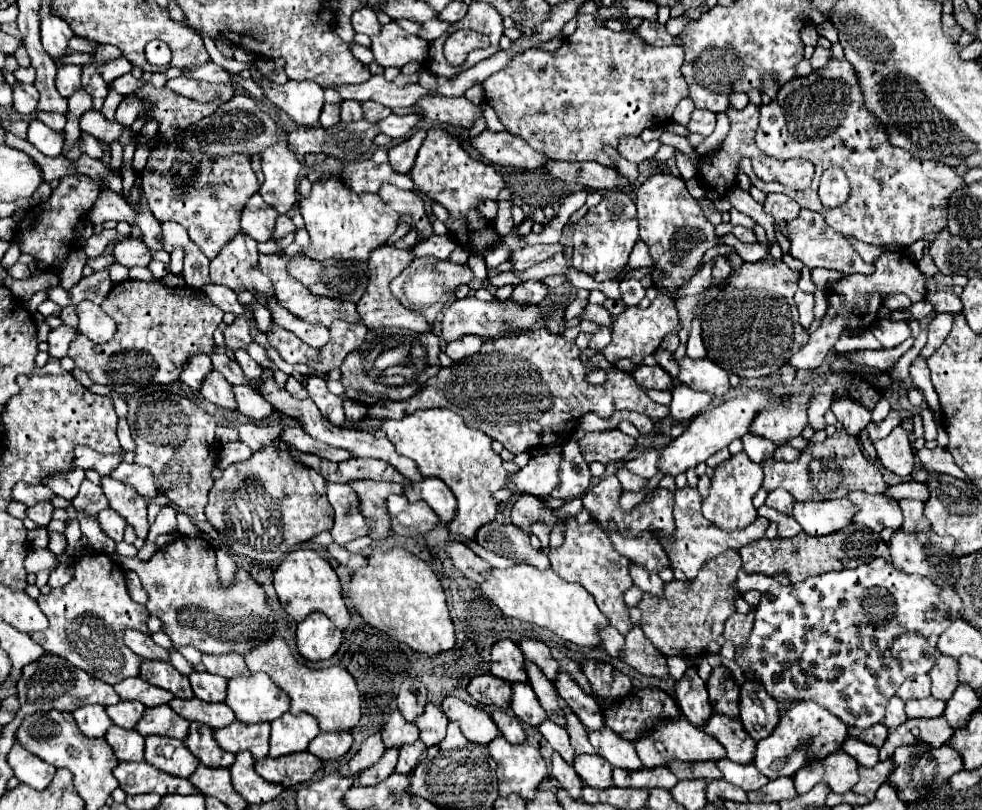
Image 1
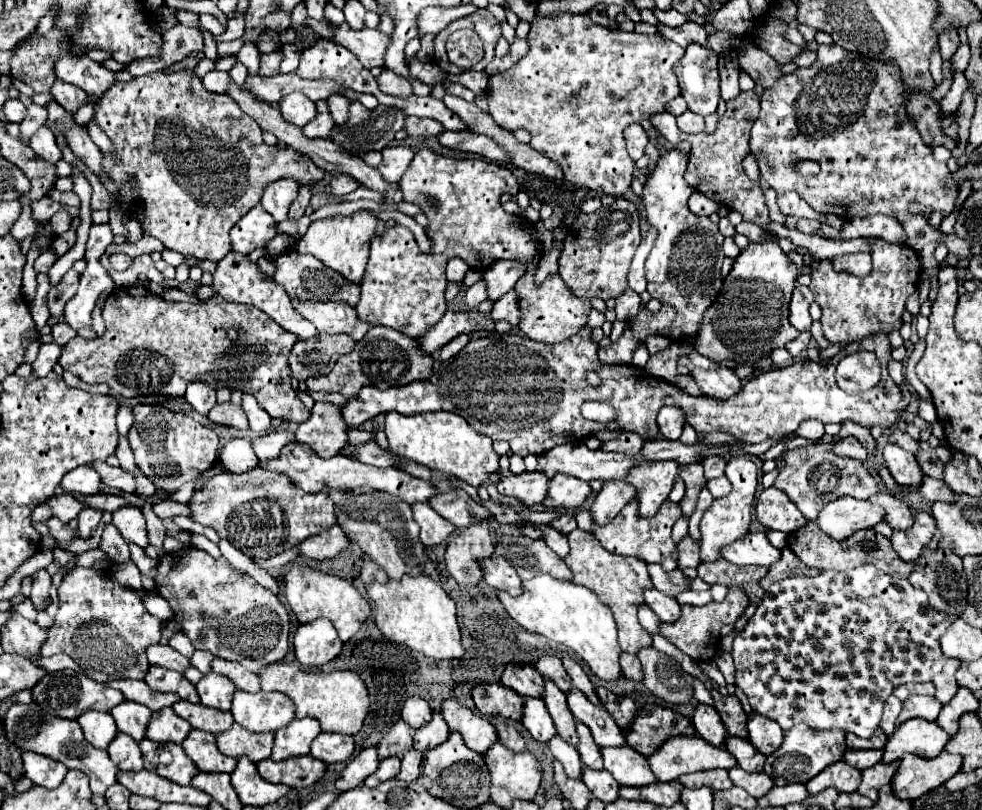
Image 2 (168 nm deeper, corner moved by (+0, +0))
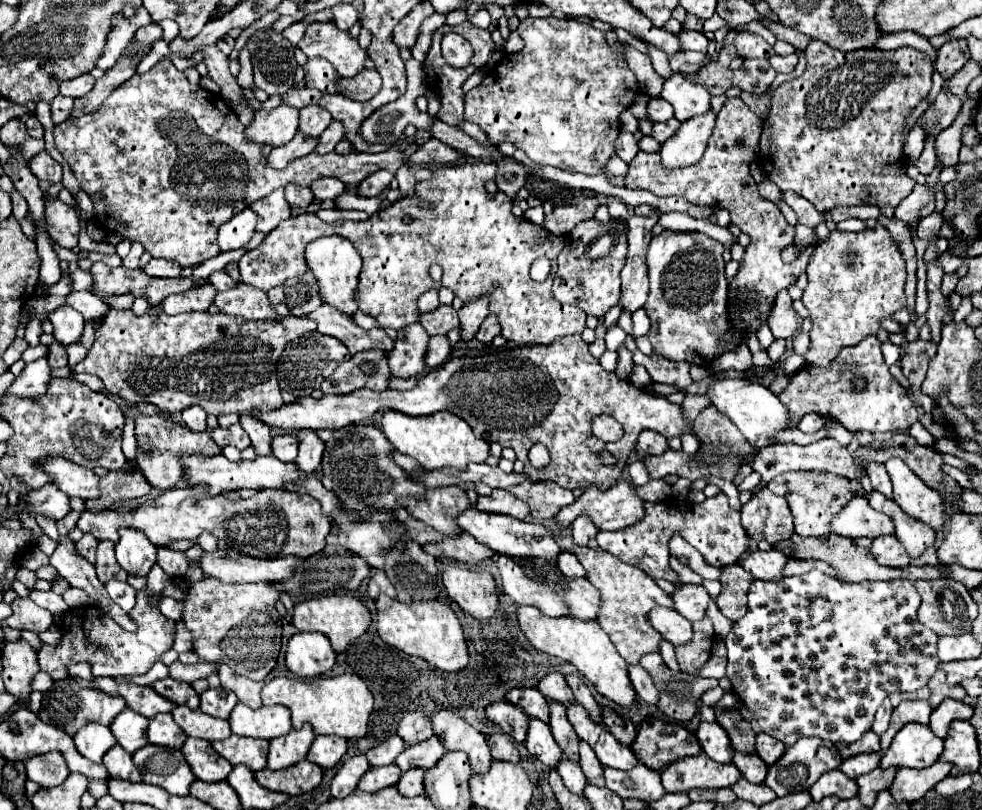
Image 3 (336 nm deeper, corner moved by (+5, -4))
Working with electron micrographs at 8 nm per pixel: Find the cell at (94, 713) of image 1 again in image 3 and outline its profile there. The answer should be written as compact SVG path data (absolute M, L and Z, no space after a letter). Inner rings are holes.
M101 723L83 725L73 739L77 751L95 763L101 763L101 757L117 743L111 729Z

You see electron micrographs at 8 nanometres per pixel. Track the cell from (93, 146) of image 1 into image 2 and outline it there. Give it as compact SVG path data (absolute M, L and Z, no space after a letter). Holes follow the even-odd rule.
M56 79L52 85L52 97L60 107L64 107L70 113L74 113L78 107L82 107L86 103L86 91L82 91L80 87L74 87L70 83L64 83L60 79Z

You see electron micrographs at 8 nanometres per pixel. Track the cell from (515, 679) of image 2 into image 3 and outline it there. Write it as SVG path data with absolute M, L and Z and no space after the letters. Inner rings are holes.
M511 689L505 699L513 705L519 705L529 717L537 717L543 719L545 723L549 723L549 707L545 697L537 691L537 689Z

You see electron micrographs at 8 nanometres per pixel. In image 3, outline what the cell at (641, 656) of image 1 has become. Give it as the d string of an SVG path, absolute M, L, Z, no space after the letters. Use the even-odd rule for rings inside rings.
M645 653L639 665L651 675L659 691L657 707L677 721L691 719L697 713L697 701L701 695L717 685L717 679L699 679L671 671L659 653Z

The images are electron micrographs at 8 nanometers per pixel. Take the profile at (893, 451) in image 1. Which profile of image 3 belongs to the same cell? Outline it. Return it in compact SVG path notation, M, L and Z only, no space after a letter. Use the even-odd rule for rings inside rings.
M899 457L885 461L885 469L893 481L895 503L911 517L931 525L935 531L943 525L943 499L941 493L929 489Z

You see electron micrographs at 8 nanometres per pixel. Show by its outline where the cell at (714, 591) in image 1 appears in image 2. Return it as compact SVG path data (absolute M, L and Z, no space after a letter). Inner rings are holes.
M730 587L728 589L728 597L722 603L712 601L712 603L708 603L704 607L684 605L680 621L678 623L662 623L660 625L660 633L672 645L676 645L682 653L690 655L694 661L710 661L718 653L718 641L720 641L720 629L722 629L722 625L734 625L736 619L744 613L746 607L748 607L748 597L740 589Z

